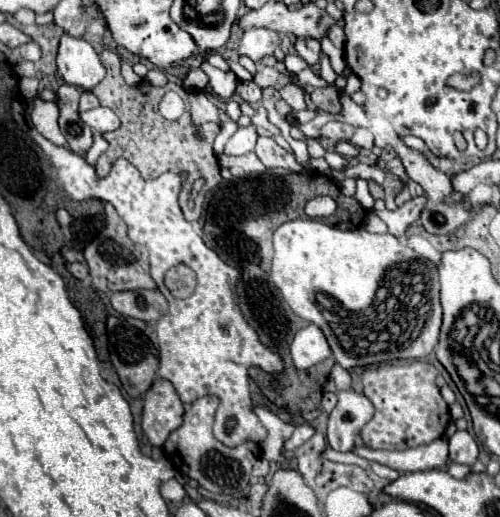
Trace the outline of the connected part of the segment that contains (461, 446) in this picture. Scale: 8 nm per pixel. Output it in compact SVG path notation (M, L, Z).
M458 430L450 438L450 460L468 466L472 466L478 460L478 444L466 430Z

